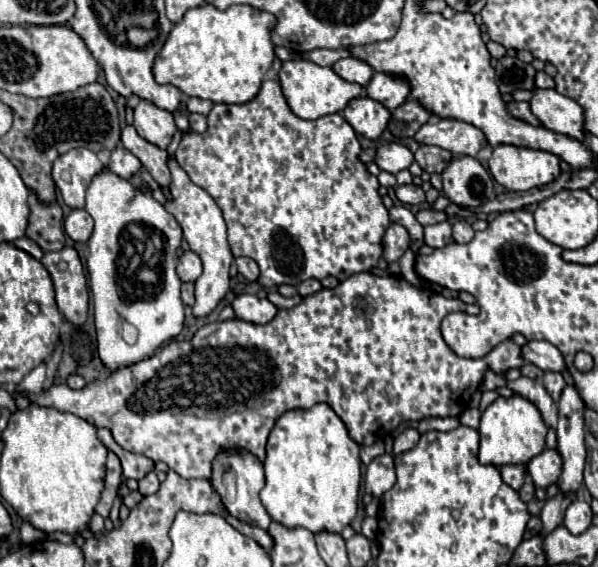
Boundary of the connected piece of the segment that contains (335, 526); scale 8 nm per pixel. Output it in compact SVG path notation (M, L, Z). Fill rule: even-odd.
M315 404L307 410L289 410L281 414L269 432L265 450L265 486L261 490L261 502L275 522L281 522L287 528L301 526L311 532L341 532L347 524L351 524L357 514L357 496L361 482L359 444L349 436L343 420L333 412L329 404Z

